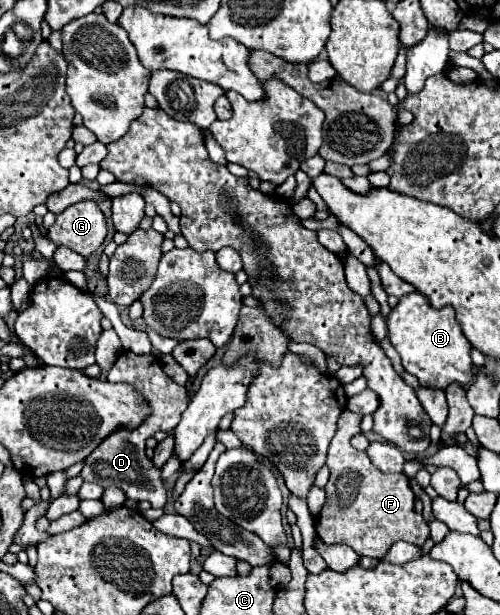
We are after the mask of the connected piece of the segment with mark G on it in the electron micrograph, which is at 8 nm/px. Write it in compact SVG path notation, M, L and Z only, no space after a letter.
M79 201L57 215L47 235L55 245L65 245L89 257L105 241L105 215L95 201Z

